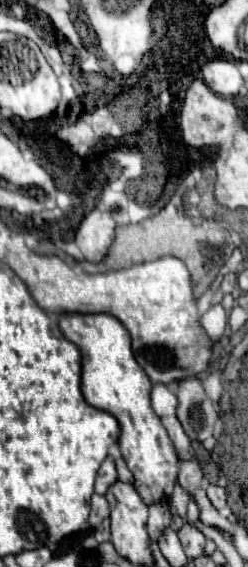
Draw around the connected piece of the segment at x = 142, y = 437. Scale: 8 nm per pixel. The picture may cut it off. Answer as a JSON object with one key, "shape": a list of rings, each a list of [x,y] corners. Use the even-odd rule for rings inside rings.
{"shape":[[[61,314],[59,326],[67,340],[81,352],[81,390],[85,400],[115,416],[121,426],[119,448],[127,468],[135,476],[135,490],[141,500],[147,506],[167,500],[177,482],[177,452],[159,416],[151,408],[151,380],[133,358],[129,332],[109,314]]]}

